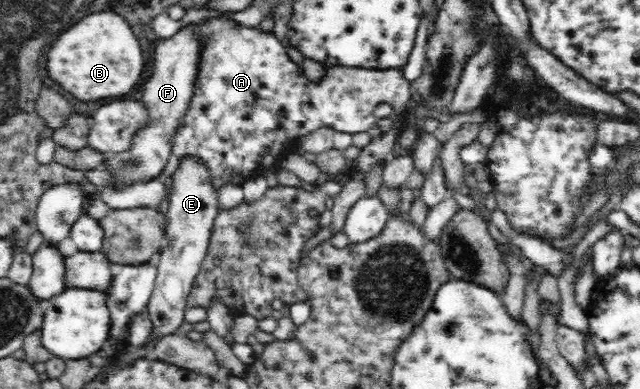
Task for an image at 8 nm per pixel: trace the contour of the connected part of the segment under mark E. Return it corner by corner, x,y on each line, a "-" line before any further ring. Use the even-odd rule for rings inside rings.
193,156
183,158
172,173
172,179
172,190
168,197
169,208
166,212
167,244
159,253
156,283
146,307
151,320
151,333
147,341
138,348
145,347
150,342
156,344
165,336
175,334
183,325
187,298
199,273
201,262
207,255
214,219
220,210
217,192
209,182
207,166
201,160

